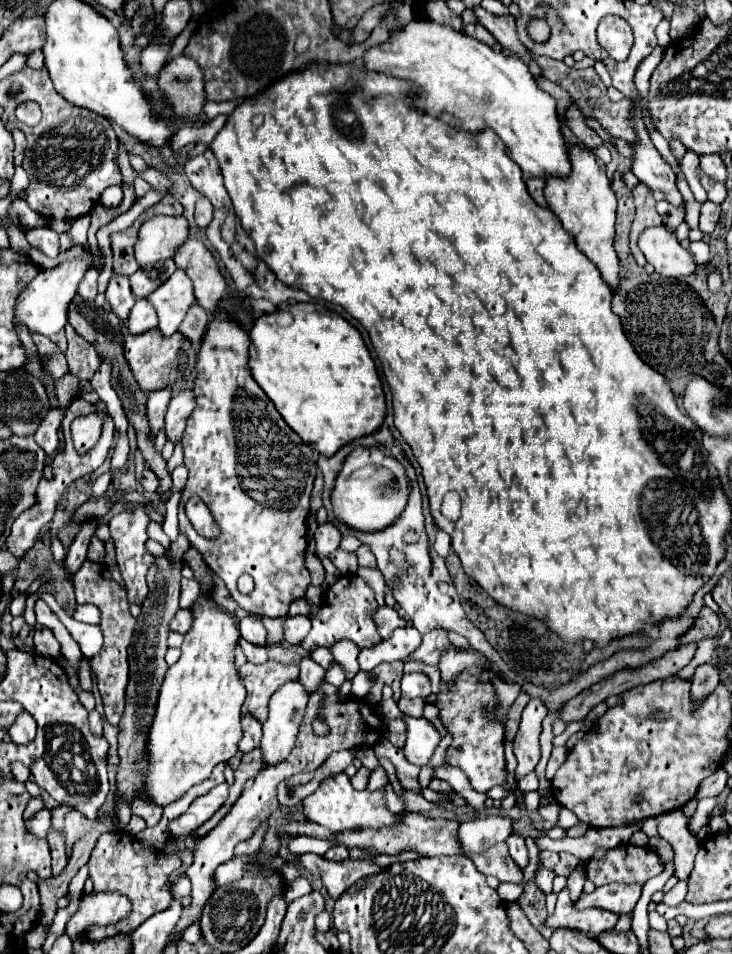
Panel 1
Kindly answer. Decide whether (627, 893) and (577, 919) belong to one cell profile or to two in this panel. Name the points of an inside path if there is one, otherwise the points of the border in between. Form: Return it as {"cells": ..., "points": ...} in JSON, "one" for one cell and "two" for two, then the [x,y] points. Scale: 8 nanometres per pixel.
{"cells":"two","points":[[573,906],[577,910],[600,908],[603,910],[608,910],[609,912],[614,912],[615,914],[618,914],[620,916]]}

